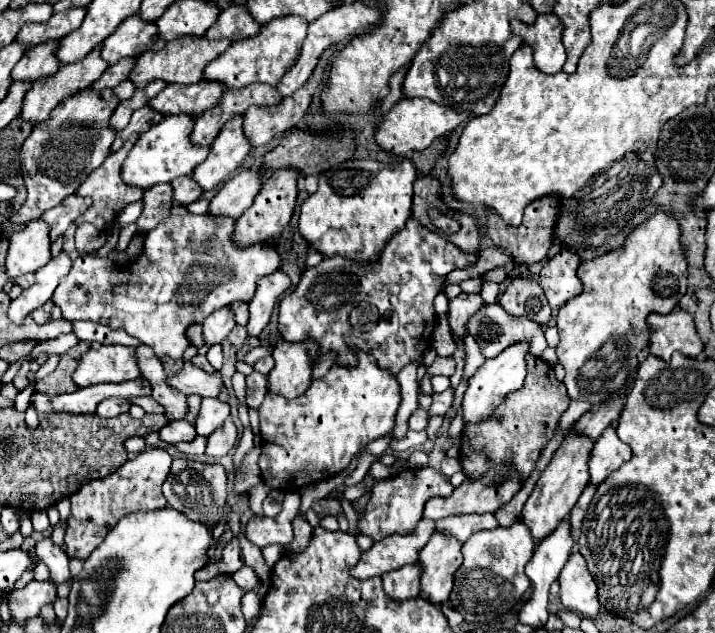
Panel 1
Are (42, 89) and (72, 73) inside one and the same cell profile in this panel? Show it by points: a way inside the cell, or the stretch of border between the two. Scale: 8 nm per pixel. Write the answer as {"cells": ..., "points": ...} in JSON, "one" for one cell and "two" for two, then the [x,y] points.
{"cells":"one","points":[[57,86]]}

